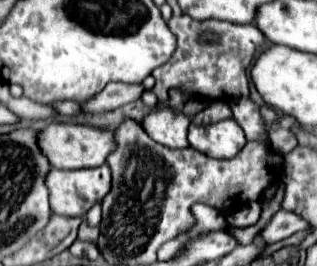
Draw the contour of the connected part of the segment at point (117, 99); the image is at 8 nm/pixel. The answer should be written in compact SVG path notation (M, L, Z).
M108 84L100 94L96 94L92 100L88 100L82 108L84 112L106 112L116 110L128 102L136 102L140 94L144 92L142 84Z

